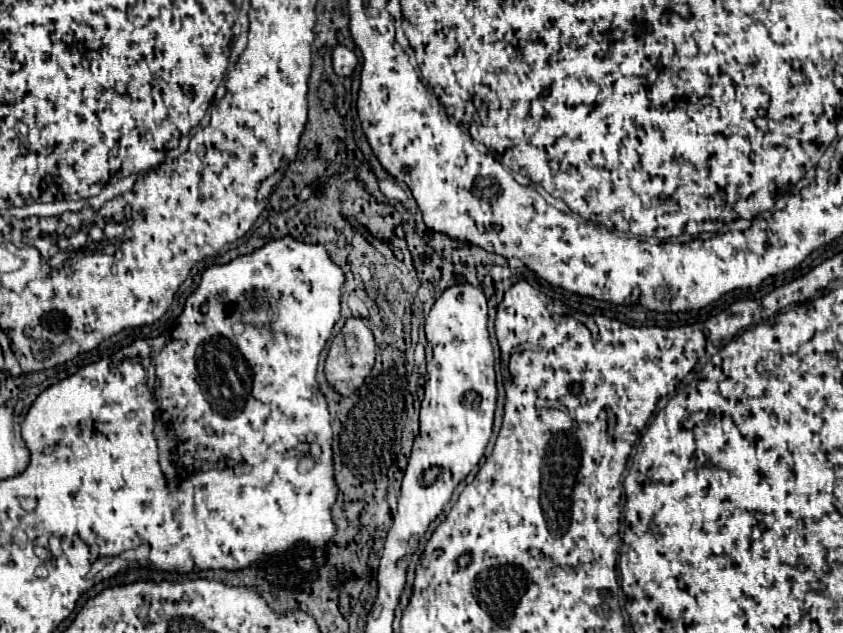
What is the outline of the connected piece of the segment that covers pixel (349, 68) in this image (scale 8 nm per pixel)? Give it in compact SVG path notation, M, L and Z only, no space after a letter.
M338 45L334 49L334 53L332 53L332 61L334 61L334 73L336 75L350 77L352 71L354 71L354 67L356 67L356 63L358 63L358 57L350 49Z

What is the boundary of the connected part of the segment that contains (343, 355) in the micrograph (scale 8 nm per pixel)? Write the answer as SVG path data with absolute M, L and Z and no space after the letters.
M350 317L342 327L342 331L332 339L332 345L326 357L328 383L342 395L354 393L374 367L374 349L376 349L376 343L368 325L360 317Z

